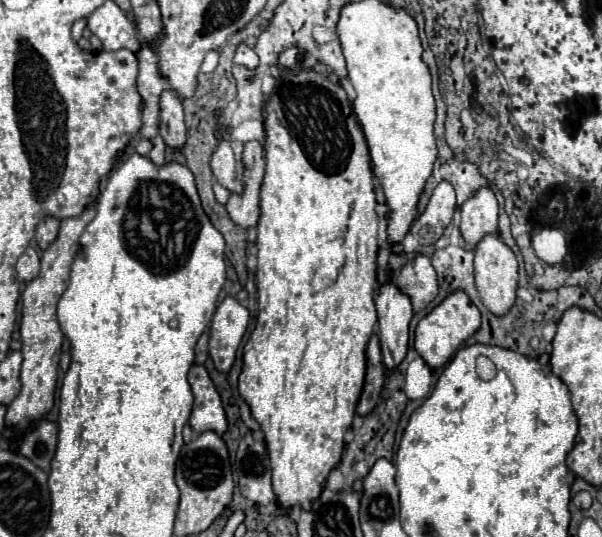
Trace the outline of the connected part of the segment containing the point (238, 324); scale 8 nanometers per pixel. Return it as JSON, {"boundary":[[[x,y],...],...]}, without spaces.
{"boundary":[[[226,296],[216,308],[210,326],[210,356],[220,372],[228,372],[234,364],[248,318],[248,310],[234,296]]]}

